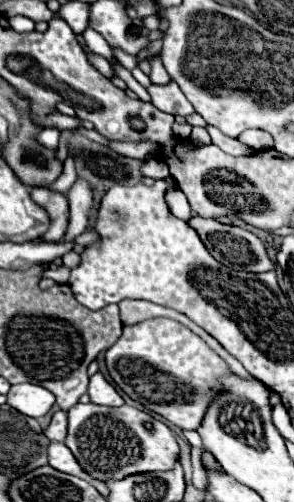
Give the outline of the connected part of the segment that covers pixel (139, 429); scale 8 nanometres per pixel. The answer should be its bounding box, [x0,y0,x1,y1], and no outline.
[65,403,179,479]

